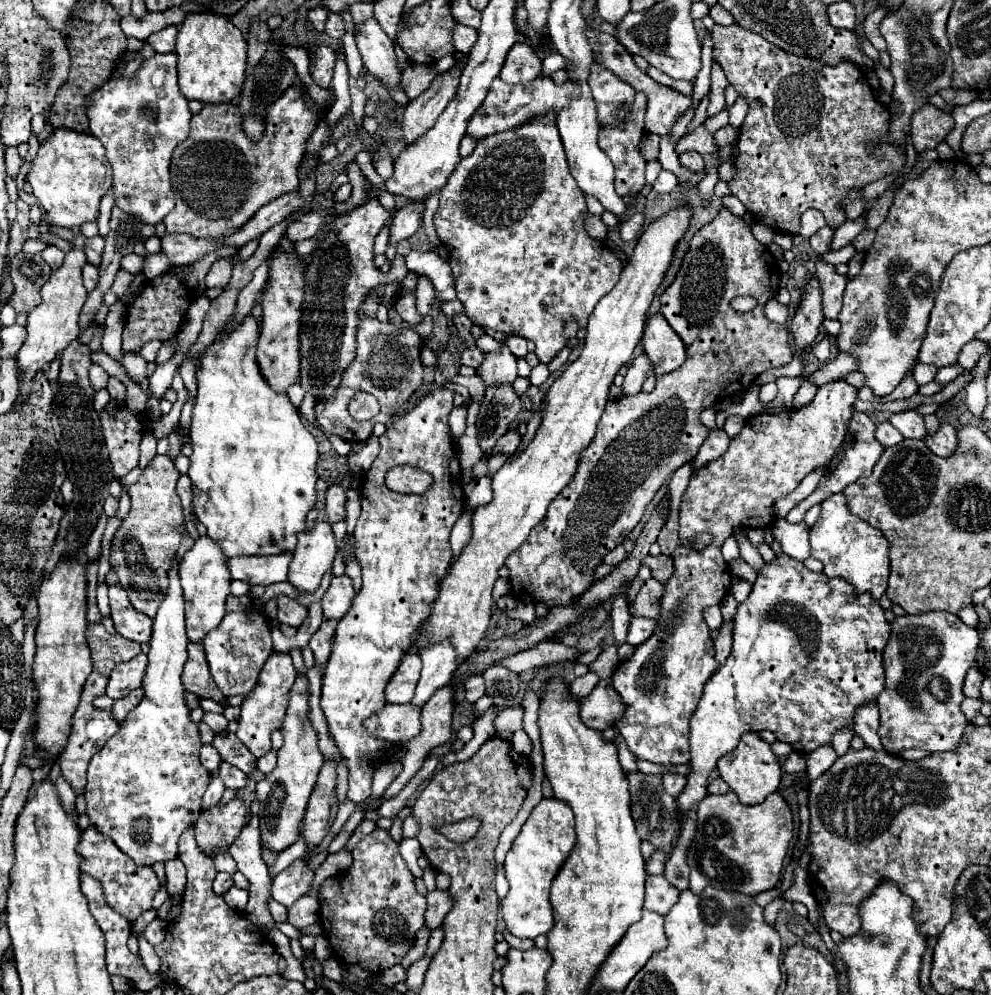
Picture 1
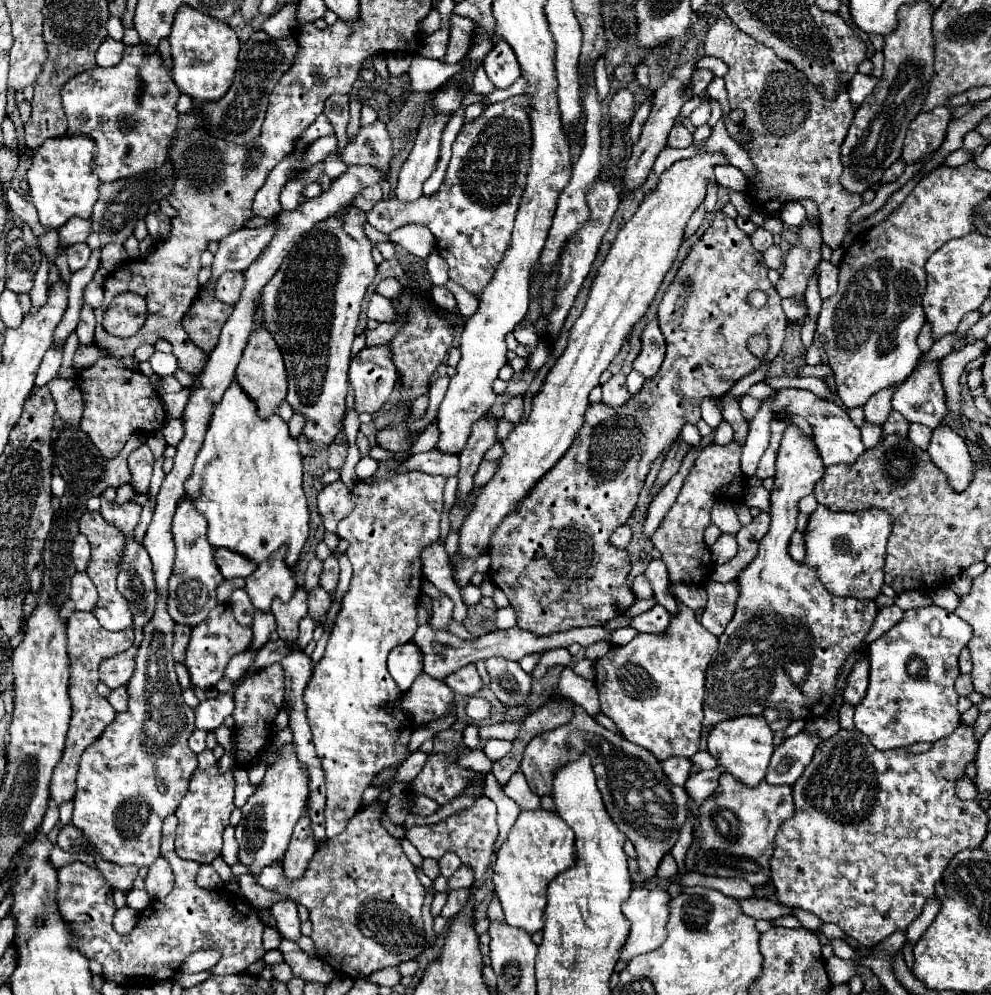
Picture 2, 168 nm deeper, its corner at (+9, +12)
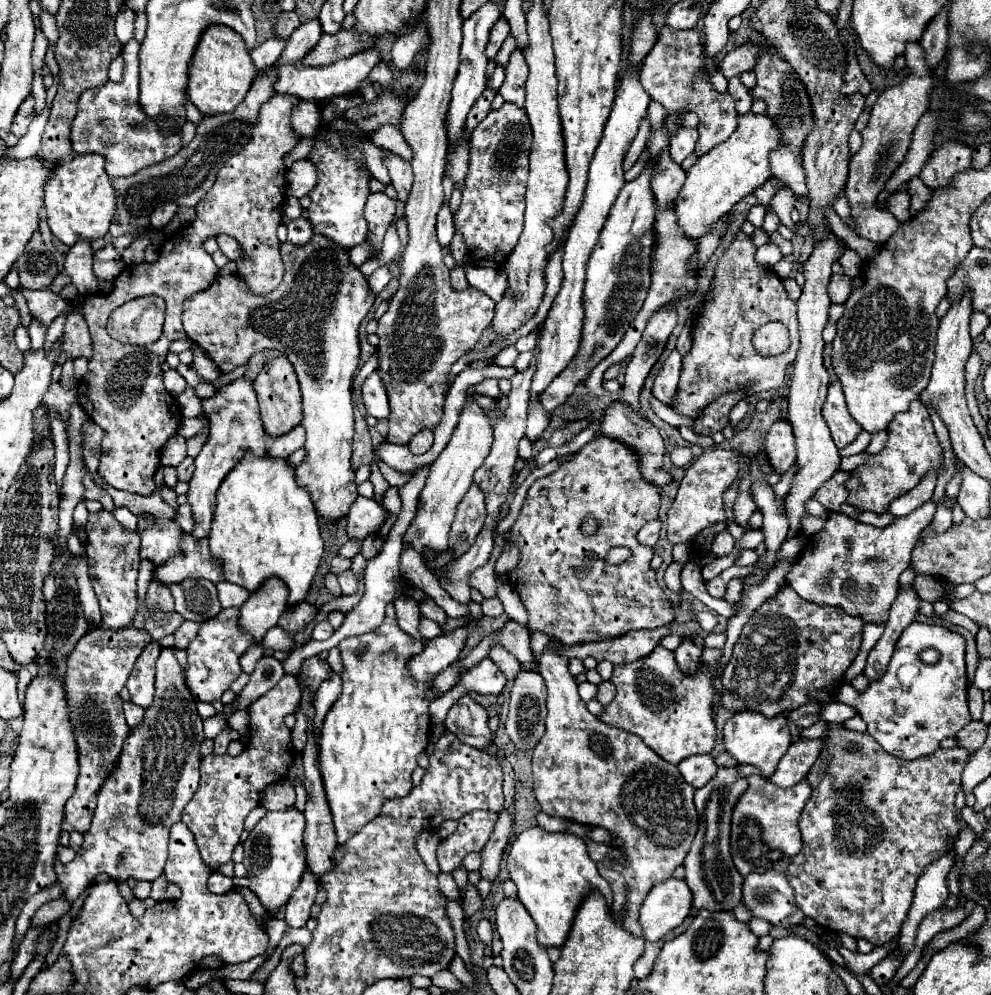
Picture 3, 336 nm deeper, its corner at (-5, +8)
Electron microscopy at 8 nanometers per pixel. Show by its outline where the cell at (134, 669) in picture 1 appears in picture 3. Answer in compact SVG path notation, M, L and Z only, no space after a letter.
M150 642L142 650L130 678L128 678L128 690L132 696L132 702L140 708L150 708L154 700L154 664L160 654L160 644Z

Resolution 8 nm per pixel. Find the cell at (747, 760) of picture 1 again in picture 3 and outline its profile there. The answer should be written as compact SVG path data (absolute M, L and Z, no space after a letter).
M736 712L724 726L724 746L730 756L736 758L738 764L752 764L762 770L762 774L768 778L776 770L776 764L784 756L784 752L790 748L792 738L788 730L788 720L782 714L776 714L774 718L766 718L760 712Z

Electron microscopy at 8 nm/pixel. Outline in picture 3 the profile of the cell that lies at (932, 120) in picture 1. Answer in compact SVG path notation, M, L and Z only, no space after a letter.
M946 142L922 168L922 182L930 190L948 188L956 172L964 172L972 166L972 150L962 142Z

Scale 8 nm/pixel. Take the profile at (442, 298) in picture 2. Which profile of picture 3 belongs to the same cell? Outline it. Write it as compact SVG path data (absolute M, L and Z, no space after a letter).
M456 264L456 266L450 270L450 276L452 276L452 286L456 286L458 290L468 286L468 280L466 280L466 274L464 274L464 266L462 266L462 264Z

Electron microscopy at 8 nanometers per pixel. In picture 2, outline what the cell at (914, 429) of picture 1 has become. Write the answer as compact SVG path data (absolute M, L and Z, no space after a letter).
M938 362L922 364L892 396L892 408L908 422L936 428L946 414L946 398L938 376Z

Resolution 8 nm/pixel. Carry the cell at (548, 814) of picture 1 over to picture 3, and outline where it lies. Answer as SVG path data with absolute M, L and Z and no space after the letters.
M540 826L530 828L514 840L506 862L510 878L518 886L518 898L538 926L538 944L544 948L562 948L576 910L592 890L600 892L606 898L606 904L612 906L610 884L598 874L596 862L588 858L584 840L570 832L550 834Z

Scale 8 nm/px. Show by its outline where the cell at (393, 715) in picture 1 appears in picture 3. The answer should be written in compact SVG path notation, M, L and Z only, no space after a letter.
M468 696L468 702L456 702L448 716L446 716L446 728L458 736L464 744L486 750L488 746L494 744L494 736L488 728L488 714L486 710L474 702Z

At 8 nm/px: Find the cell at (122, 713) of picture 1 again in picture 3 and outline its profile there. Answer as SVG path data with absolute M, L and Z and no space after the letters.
M124 702L124 716L126 716L128 726L130 728L136 728L144 720L144 710L142 708L136 708L132 702Z

